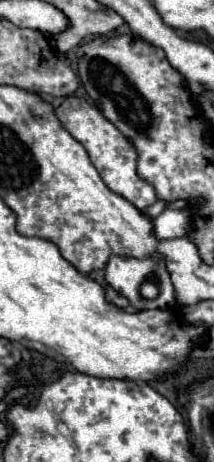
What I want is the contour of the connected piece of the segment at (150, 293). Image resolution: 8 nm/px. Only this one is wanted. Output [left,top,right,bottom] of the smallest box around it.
[105,256,177,310]

